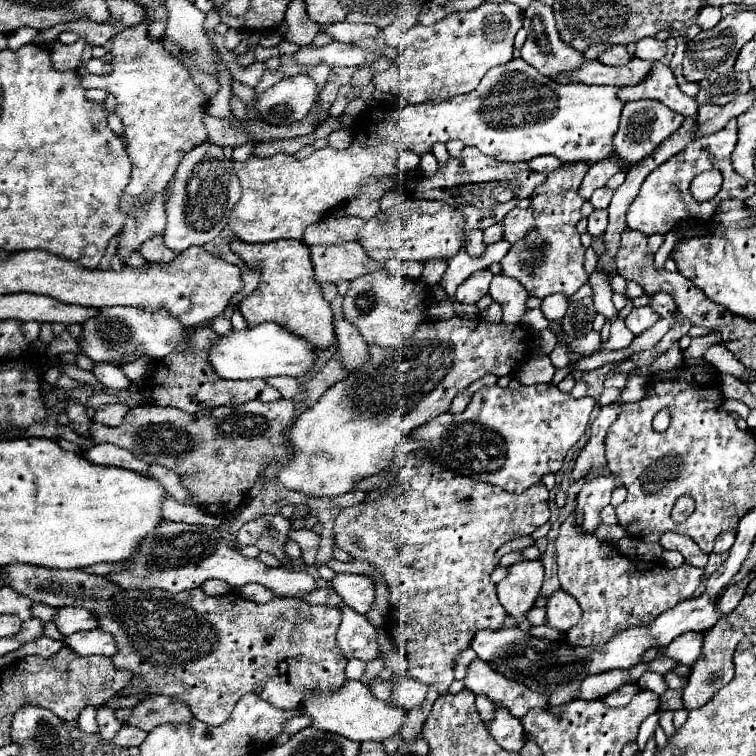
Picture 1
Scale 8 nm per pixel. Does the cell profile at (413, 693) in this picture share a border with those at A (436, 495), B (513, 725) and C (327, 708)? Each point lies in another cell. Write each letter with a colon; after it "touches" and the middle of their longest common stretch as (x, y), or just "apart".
A: touches (417, 679)
B: apart
C: touches (400, 706)

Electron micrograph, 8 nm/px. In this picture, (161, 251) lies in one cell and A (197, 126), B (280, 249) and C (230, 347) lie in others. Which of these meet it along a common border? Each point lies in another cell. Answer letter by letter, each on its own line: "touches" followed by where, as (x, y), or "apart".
A: touches (148, 238)
B: apart
C: apart

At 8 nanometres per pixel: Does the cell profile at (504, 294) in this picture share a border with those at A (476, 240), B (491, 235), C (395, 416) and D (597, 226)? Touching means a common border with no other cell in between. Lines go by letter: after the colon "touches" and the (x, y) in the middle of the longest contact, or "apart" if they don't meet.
A: apart
B: apart
C: touches (510, 323)
D: apart

